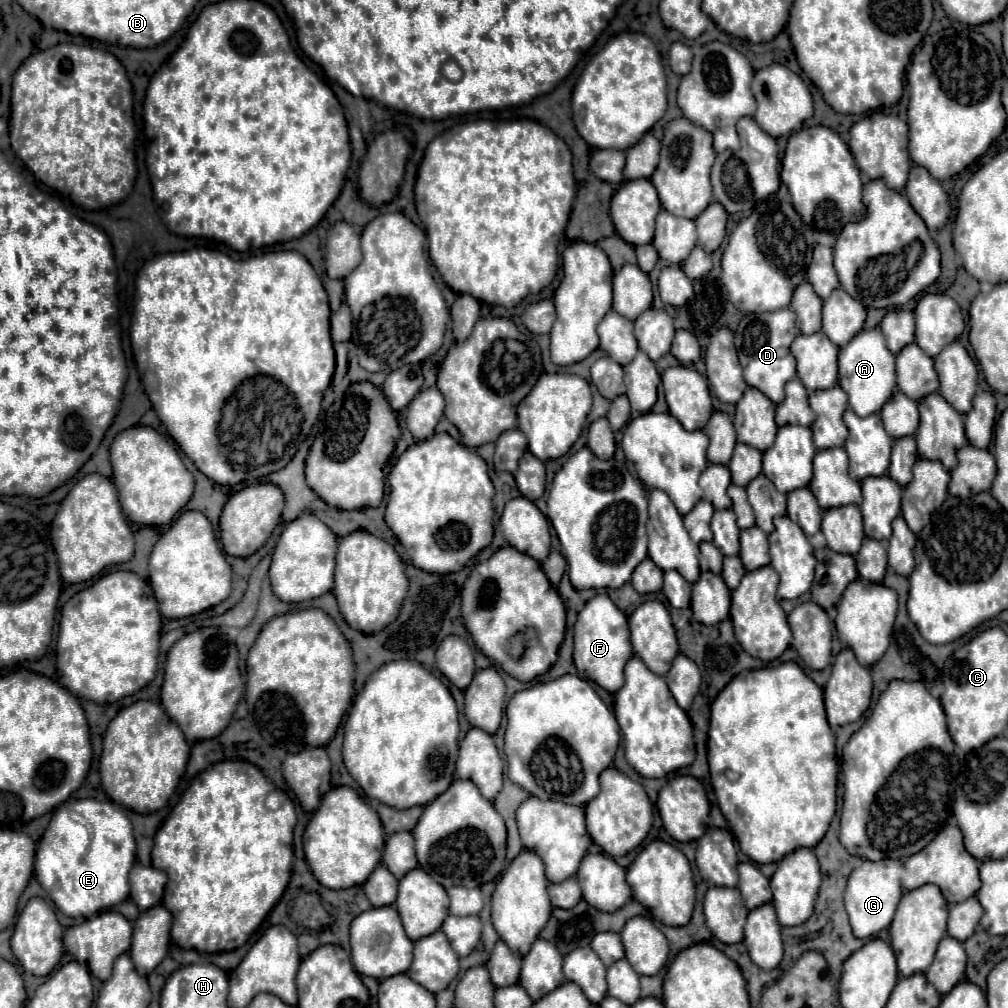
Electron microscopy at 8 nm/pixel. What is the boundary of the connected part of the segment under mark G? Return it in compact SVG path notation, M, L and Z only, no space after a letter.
M886 858L884 862L864 860L862 866L858 866L850 874L846 894L844 894L844 904L846 904L846 912L850 916L850 926L852 926L856 938L868 938L890 926L896 906L902 898L902 886L900 886L902 872L904 872L902 862L892 862L892 858Z

